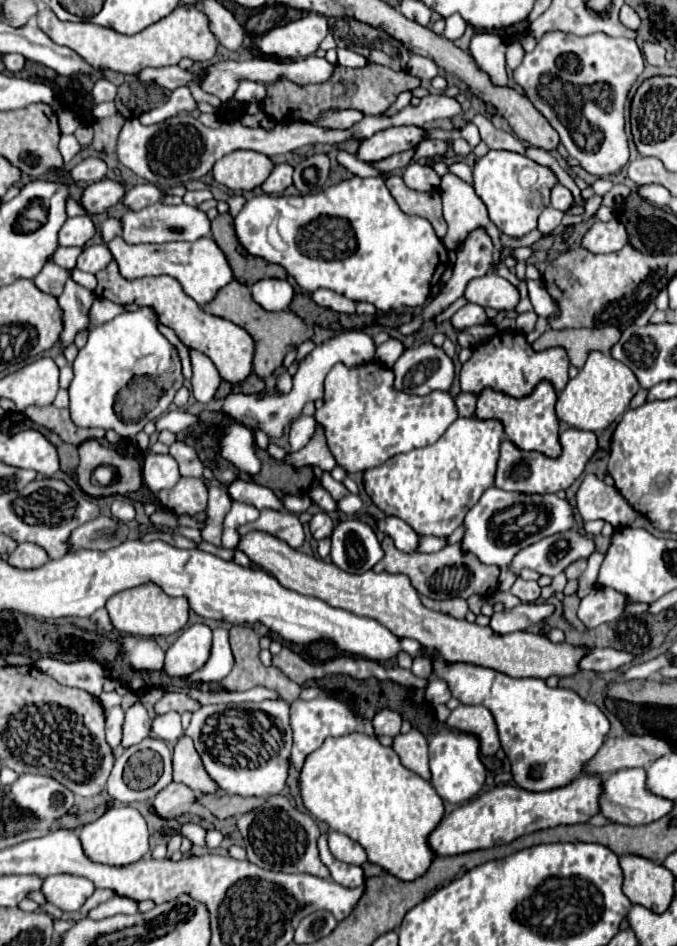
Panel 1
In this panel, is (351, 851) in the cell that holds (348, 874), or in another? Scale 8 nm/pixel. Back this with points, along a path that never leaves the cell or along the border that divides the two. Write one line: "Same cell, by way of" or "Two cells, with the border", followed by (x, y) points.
Two cells, with the border (327, 832), (327, 843), (330, 852), (338, 860), (346, 862), (346, 864), (360, 866)

